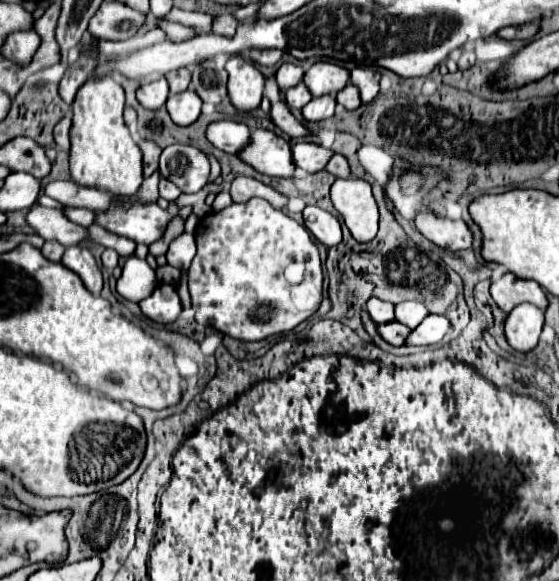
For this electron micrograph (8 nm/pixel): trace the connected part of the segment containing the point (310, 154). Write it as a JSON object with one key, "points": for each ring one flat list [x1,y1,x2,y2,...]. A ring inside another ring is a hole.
{"points":[[296,143,296,145,292,145,292,155,294,155,296,167,300,167,308,173,318,173,328,165,334,151,324,149,316,143]]}

